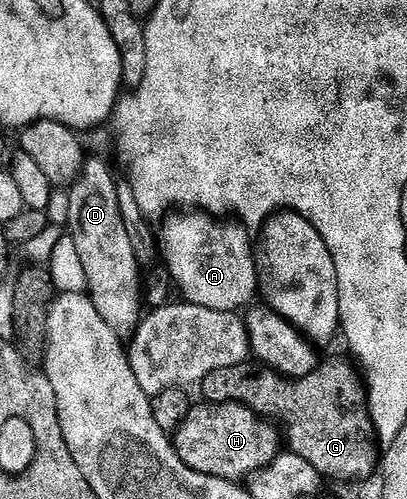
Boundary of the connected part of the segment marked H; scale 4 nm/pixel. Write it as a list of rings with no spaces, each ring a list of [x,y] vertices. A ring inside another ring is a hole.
[[[233,402],[199,405],[191,407],[184,422],[174,433],[176,454],[194,472],[239,483],[244,480],[240,478],[251,479],[280,457],[282,434],[271,421]]]

